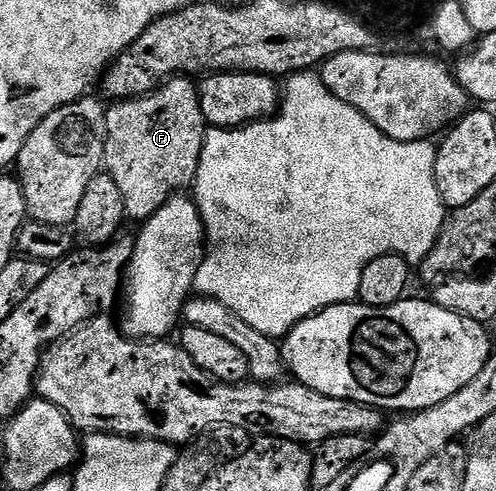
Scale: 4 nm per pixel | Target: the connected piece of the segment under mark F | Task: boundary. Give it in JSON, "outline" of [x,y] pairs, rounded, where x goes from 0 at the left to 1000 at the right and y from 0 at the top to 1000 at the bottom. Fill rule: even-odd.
{"outline":[[[383,157],[335,163],[325,177],[278,202],[230,206],[214,222],[214,328],[212,354],[234,369],[242,401],[250,401],[254,446],[292,450],[304,446],[341,405],[385,379],[403,336],[403,312],[415,293],[419,253],[403,222],[401,171]]]}

